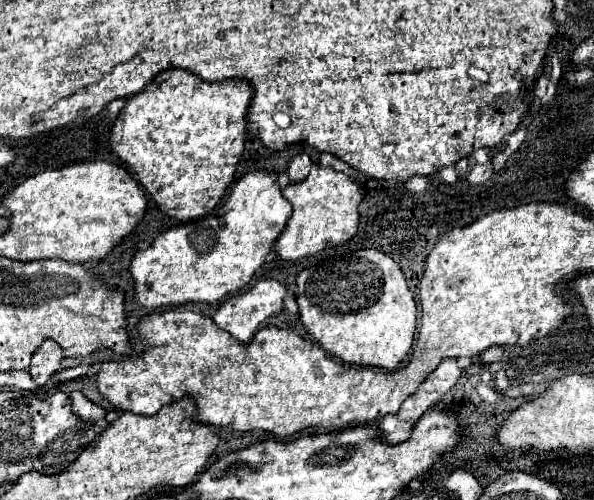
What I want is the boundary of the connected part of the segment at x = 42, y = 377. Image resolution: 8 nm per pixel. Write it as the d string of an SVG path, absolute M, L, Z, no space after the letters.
M45 340L33 354L31 360L31 378L37 382L37 386L45 386L53 372L61 368L63 362L63 350L53 340Z

